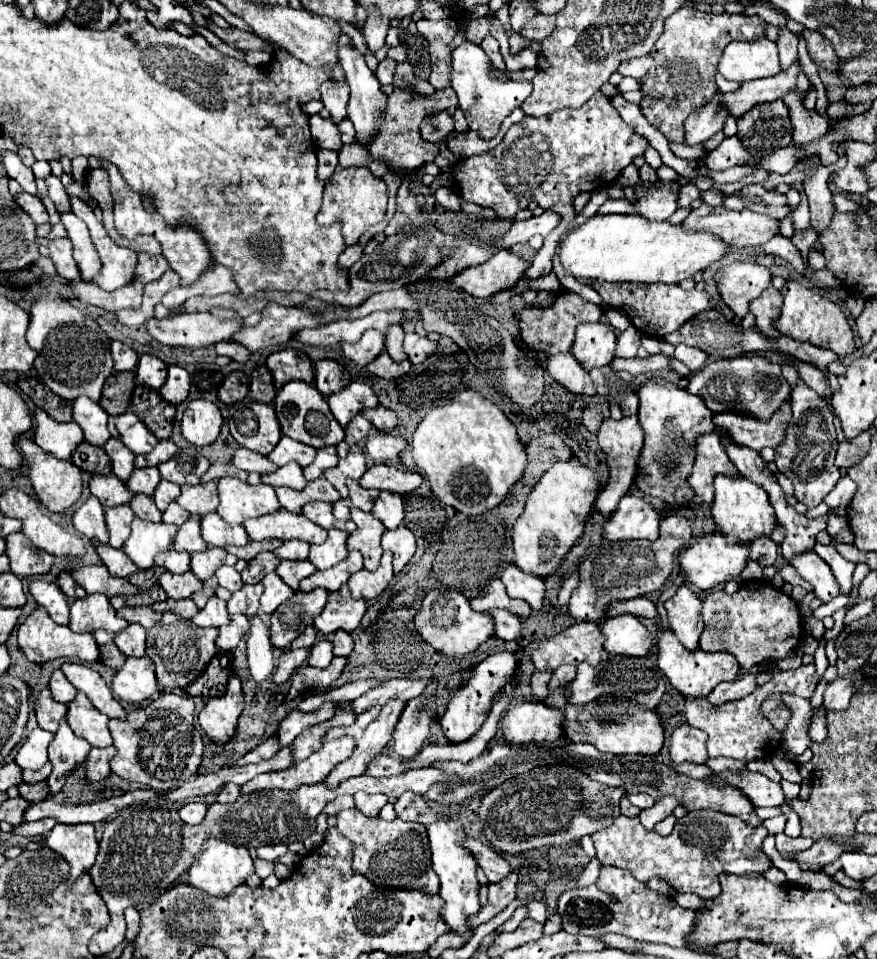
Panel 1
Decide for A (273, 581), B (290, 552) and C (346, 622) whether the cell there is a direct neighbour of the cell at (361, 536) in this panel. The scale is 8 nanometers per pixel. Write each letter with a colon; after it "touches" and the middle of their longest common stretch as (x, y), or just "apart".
A: apart
B: apart
C: apart

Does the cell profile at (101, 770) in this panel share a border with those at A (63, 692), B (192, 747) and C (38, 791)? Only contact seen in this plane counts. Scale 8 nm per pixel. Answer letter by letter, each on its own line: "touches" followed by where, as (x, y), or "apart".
A: apart
B: touches (113, 757)
C: apart

